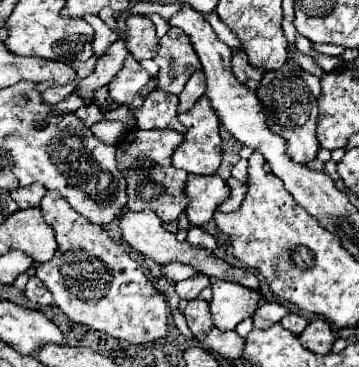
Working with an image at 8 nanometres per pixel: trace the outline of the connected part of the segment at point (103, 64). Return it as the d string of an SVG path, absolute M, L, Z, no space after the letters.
M119 38L117 42L113 42L113 44L109 46L109 50L99 58L95 72L93 72L91 76L87 76L85 80L79 82L77 88L79 88L79 94L81 94L83 98L93 98L93 90L97 90L99 86L109 84L111 78L121 70L123 60L125 60L125 56L129 54L125 42L127 42L125 38Z

